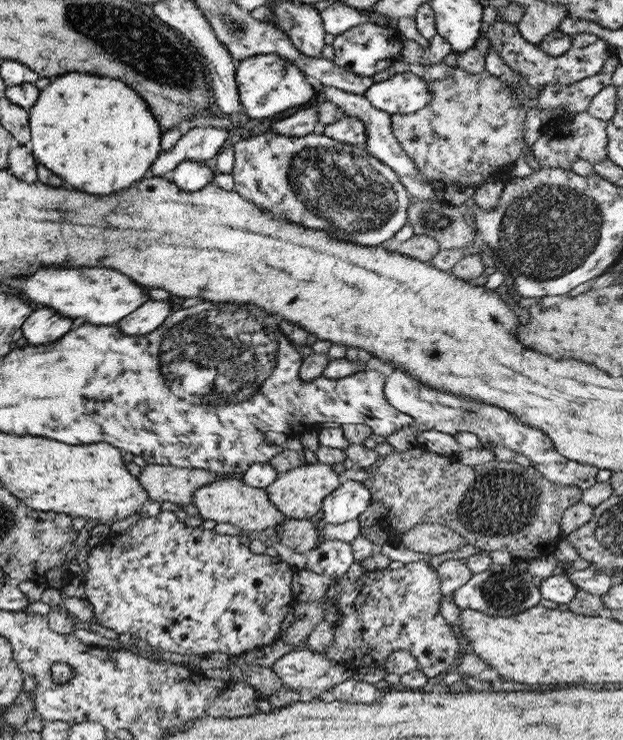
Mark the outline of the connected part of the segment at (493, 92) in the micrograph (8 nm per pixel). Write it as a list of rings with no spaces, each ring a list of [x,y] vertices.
[[[456,66],[450,70],[450,73],[444,79],[427,81],[426,87],[430,94],[429,102],[422,106],[419,110],[407,114],[390,114],[390,129],[392,135],[396,138],[401,147],[401,150],[411,159],[414,167],[429,181],[429,184],[445,187],[446,185],[457,184],[460,186],[475,185],[479,186],[484,182],[484,178],[493,178],[495,172],[501,172],[503,166],[514,164],[515,160],[521,154],[521,148],[524,145],[525,134],[525,110],[517,102],[513,90],[511,90],[505,83],[502,83],[495,75],[489,74],[489,71],[483,69],[480,73],[471,74],[465,72],[463,69]]]

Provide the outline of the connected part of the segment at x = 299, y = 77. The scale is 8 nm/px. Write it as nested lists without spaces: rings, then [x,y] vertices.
[[[257,54],[241,60],[236,65],[234,79],[239,104],[251,123],[280,117],[313,96],[313,87],[305,81],[304,72],[276,54]]]

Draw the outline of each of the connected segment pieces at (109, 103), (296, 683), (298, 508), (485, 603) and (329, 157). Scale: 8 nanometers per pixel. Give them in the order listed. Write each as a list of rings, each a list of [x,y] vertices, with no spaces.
[[[83,73],[59,76],[57,80],[53,80],[51,84],[48,83],[38,92],[36,101],[27,113],[30,128],[30,140],[28,143],[35,162],[41,164],[41,166],[45,166],[47,170],[51,170],[55,176],[59,176],[65,184],[69,184],[69,186],[75,188],[75,190],[83,190],[83,192],[89,192],[89,194],[95,194],[95,196],[111,194],[111,192],[123,190],[123,188],[127,188],[129,184],[137,182],[137,180],[143,176],[143,172],[151,166],[151,163],[160,153],[160,138],[162,133],[160,132],[159,126],[157,126],[157,122],[153,120],[153,116],[151,116],[151,112],[149,112],[149,108],[147,108],[147,104],[145,104],[131,88],[127,88],[125,84],[121,84],[121,82],[117,82],[117,80],[99,78],[99,76],[89,76],[89,74],[85,76]]]
[[[307,648],[283,654],[273,662],[272,671],[287,688],[307,690],[313,698],[352,675],[352,670]]]
[[[306,463],[285,472],[279,473],[275,480],[268,484],[264,491],[267,495],[267,500],[281,512],[283,518],[289,519],[310,519],[319,512],[322,500],[333,492],[339,485],[339,475],[337,475],[331,466],[323,463]]]
[[[491,563],[483,572],[472,574],[470,579],[452,594],[457,608],[479,611],[489,616],[513,616],[535,606],[540,599],[538,587],[533,584],[533,577],[517,569],[513,563]]]
[[[319,130],[306,134],[300,137],[283,136],[279,133],[262,133],[257,135],[244,134],[236,143],[232,145],[233,151],[233,166],[231,169],[231,178],[233,182],[232,190],[239,196],[245,198],[249,202],[254,202],[257,206],[270,212],[274,219],[285,219],[289,222],[300,224],[303,228],[313,230],[325,230],[331,236],[335,236],[337,240],[345,242],[352,242],[358,245],[365,245],[372,247],[373,245],[381,245],[381,242],[387,240],[399,230],[407,220],[407,207],[409,202],[408,192],[405,187],[401,185],[399,178],[393,171],[385,166],[379,159],[375,158],[367,152],[361,145],[345,144],[344,142],[337,142],[328,136],[325,136]]]

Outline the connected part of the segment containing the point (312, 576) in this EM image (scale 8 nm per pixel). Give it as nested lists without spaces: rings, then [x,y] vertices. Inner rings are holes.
[[[301,569],[293,573],[291,576],[290,591],[293,598],[293,605],[317,600],[324,596],[326,588],[331,583],[336,583],[337,578],[333,576],[325,576],[317,574],[310,570]]]

